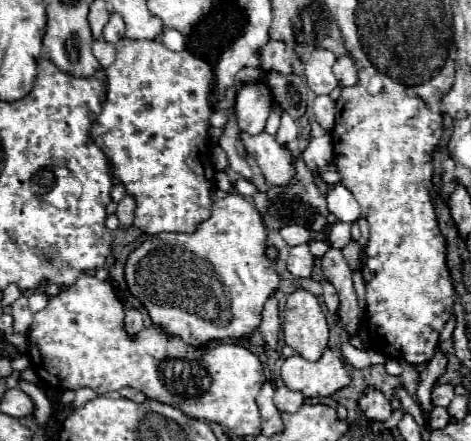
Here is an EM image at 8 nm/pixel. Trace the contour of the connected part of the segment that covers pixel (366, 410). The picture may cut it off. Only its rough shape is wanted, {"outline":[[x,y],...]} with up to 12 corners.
{"outline":[[367,390],[359,400],[359,410],[385,422],[391,416],[389,400]]}

